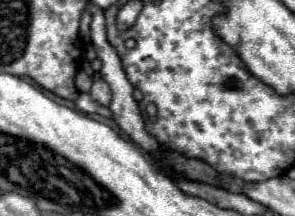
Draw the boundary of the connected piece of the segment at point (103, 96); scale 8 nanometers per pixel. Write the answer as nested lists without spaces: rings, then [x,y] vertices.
[[[97,79],[97,81],[93,81],[93,87],[91,87],[91,99],[95,101],[95,103],[99,103],[99,105],[109,105],[109,101],[111,101],[111,91],[109,91],[109,85],[105,85],[105,81],[101,81],[101,79]]]

